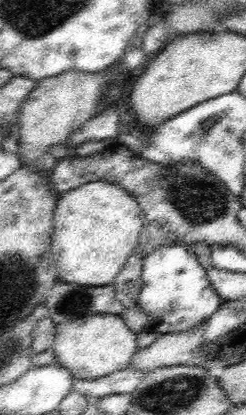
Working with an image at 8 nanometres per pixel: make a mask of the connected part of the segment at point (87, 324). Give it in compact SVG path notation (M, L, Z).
M94 313L76 316L75 319L57 325L55 331L57 334L55 334L51 350L55 354L57 365L71 371L76 380L94 380L105 377L111 372L123 370L129 367L131 356L138 350L136 334L129 330L120 315Z

